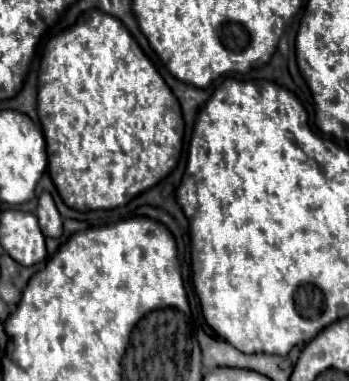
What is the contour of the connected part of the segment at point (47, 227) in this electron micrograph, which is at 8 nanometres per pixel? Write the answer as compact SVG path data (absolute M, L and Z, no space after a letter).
M44 191L38 199L38 209L36 217L40 221L40 229L44 231L46 237L60 237L62 235L62 217L52 201L52 195Z

